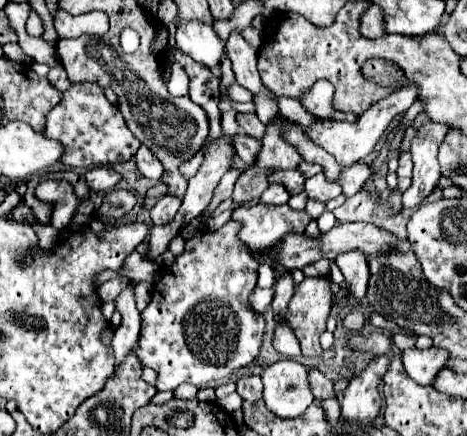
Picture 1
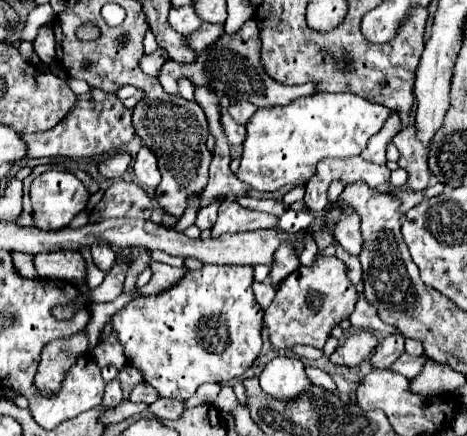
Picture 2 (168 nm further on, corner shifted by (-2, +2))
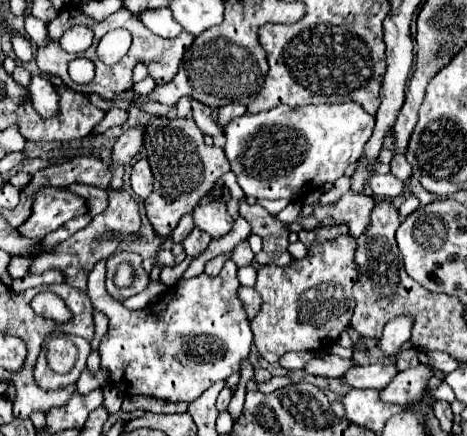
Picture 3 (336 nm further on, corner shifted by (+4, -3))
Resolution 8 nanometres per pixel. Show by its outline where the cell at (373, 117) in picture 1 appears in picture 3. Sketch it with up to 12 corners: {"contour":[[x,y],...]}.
{"contour":[[279,105],[225,131],[247,197],[298,202],[345,175],[375,117]]}

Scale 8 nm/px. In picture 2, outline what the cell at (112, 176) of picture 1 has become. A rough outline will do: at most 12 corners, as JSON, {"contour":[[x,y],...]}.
{"contour":[[115,152],[99,164],[105,178],[115,180],[127,172],[131,154]]}

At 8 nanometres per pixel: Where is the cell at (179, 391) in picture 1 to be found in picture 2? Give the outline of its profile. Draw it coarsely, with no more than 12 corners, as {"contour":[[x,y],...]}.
{"contour":[[158,398],[149,411],[160,419],[175,420],[185,401]]}

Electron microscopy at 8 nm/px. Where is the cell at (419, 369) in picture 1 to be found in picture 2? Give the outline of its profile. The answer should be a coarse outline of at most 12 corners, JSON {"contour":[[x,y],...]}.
{"contour":[[399,356],[391,364],[391,372],[415,378],[425,356]]}

